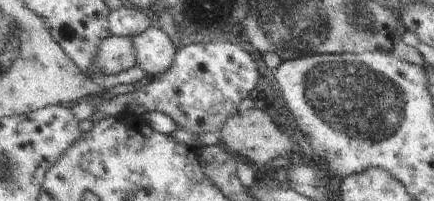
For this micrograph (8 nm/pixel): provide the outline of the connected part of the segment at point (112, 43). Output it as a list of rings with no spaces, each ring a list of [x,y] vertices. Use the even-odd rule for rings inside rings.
[[[114,35],[100,44],[100,52],[94,68],[96,70],[100,68],[102,74],[112,75],[137,68],[137,65],[136,48],[132,38]]]

